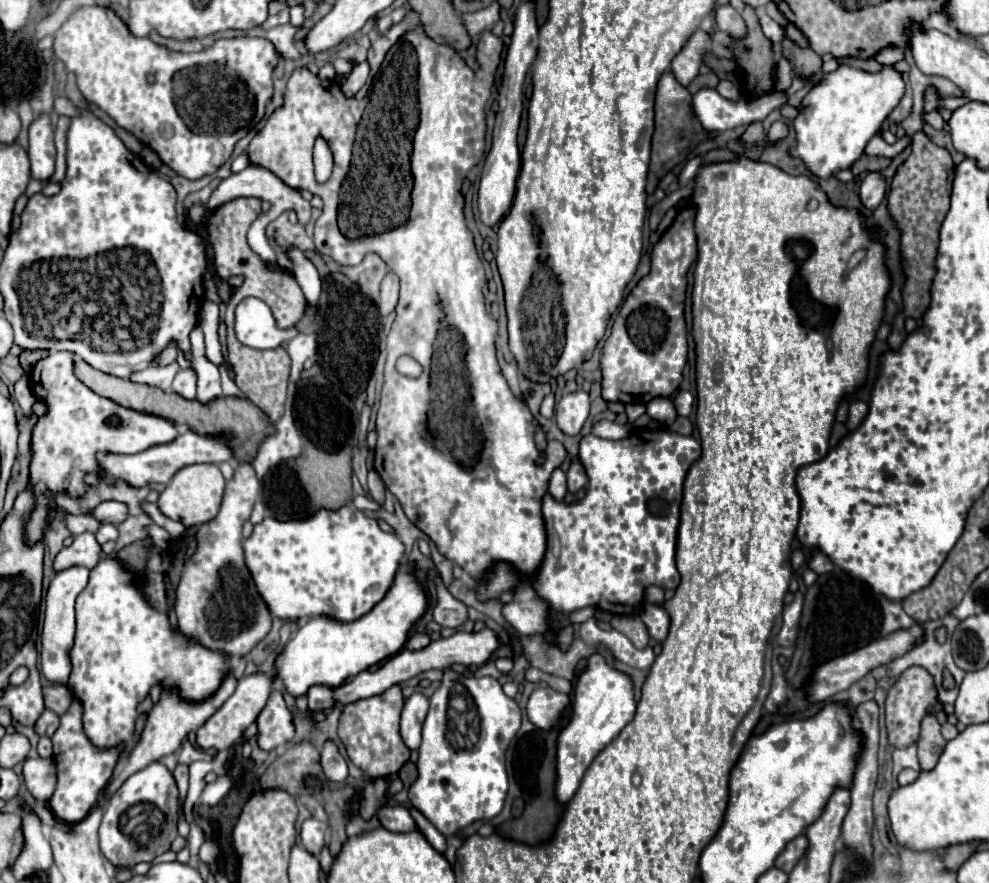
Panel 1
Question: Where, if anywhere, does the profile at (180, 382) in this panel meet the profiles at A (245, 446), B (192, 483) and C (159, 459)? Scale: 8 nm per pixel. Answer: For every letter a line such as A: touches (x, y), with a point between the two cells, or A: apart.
A: touches (181, 397)
B: apart
C: apart

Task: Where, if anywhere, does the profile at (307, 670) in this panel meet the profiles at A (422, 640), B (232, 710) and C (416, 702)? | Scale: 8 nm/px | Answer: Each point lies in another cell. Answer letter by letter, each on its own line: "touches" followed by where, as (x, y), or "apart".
A: touches (407, 638)
B: touches (273, 679)
C: apart

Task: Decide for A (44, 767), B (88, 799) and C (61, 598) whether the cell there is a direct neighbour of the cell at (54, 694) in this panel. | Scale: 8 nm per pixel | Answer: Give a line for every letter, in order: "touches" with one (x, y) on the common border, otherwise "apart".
A: apart
B: touches (67, 709)
C: touches (59, 684)

